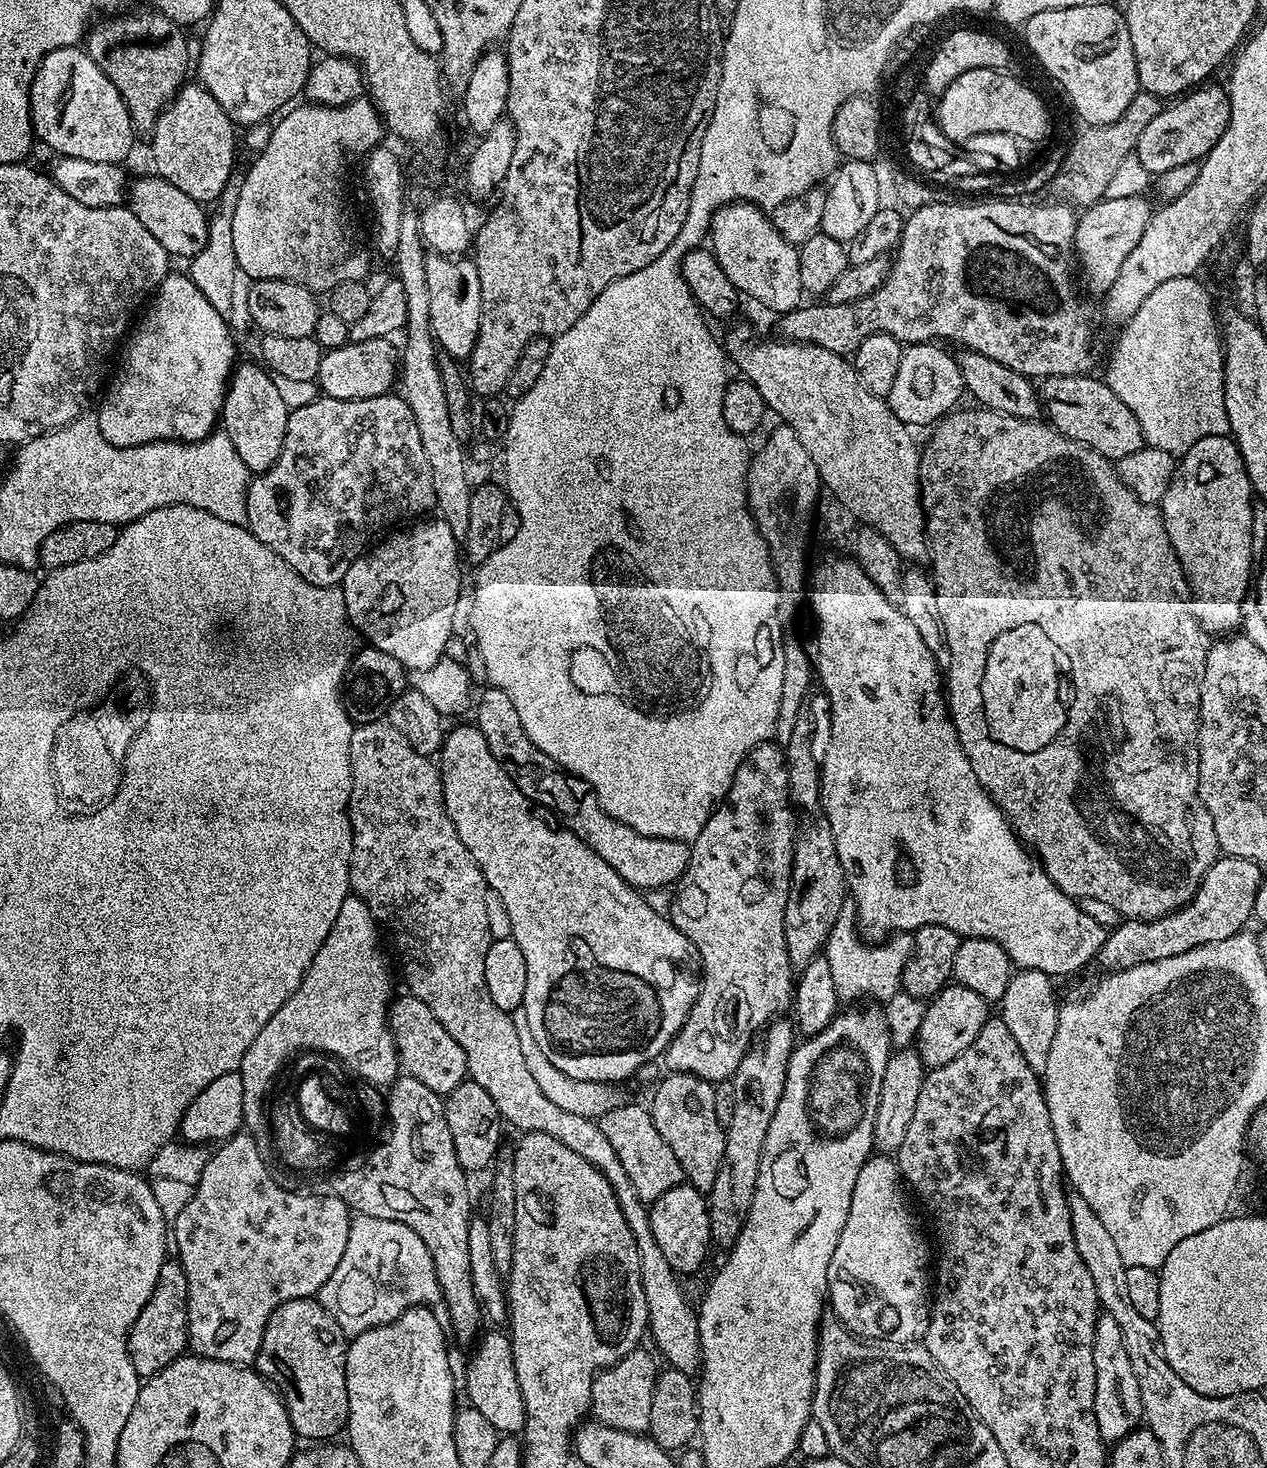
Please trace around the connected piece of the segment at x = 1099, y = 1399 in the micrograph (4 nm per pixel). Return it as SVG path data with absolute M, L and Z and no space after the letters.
M1102 1314L1096 1319L1094 1330L1094 1418L1098 1418L1098 1434L1104 1439L1105 1445L1111 1446L1118 1443L1126 1434L1141 1427L1144 1419L1142 1406L1142 1390L1138 1390L1138 1378L1134 1374L1134 1366L1130 1366L1130 1357L1126 1355L1126 1345L1122 1343L1122 1330L1114 1318Z

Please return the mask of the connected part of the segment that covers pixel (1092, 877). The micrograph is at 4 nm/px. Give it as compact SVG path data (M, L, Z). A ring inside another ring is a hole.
M971 406L965 412L953 410L943 417L931 429L932 437L928 445L923 445L920 453L920 501L924 507L924 531L928 542L928 560L932 584L936 588L938 598L938 618L942 622L944 631L944 646L946 649L946 661L948 660L948 672L946 668L946 703L952 717L952 725L960 735L960 745L970 758L970 766L978 778L980 785L987 790L989 798L1004 811L1008 823L1012 825L1021 844L1027 846L1034 853L1040 865L1050 874L1050 878L1066 895L1073 898L1085 896L1086 898L1098 898L1107 905L1114 906L1121 917L1129 920L1157 920L1171 912L1177 912L1192 901L1192 895L1200 885L1200 880L1214 866L1214 862L1221 855L1220 843L1214 834L1214 818L1210 818L1210 810L1200 797L1200 775L1198 774L1198 730L1200 729L1200 695L1202 694L1202 678L1206 670L1206 658L1208 657L1209 635L1201 627L1200 621L1194 615L1194 604L1190 599L1188 577L1184 575L1184 567L1178 562L1176 551L1172 548L1170 538L1166 534L1164 516L1155 504L1147 504L1137 498L1128 489L1116 474L1113 461L1105 456L1097 456L1088 448L1077 447L1071 440L1066 439L1062 433L1056 431L1051 424L1041 422L1039 419L1019 420L1010 414L995 412L983 406ZM1064 460L1064 468L1068 472L1081 472L1084 476L1076 476L1071 480L1068 476L1047 476L1040 472L1047 464L1056 464Z

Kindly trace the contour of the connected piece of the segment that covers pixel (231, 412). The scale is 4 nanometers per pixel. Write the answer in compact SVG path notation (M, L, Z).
M240 362L233 367L232 378L228 381L228 393L224 395L222 413L222 431L229 436L242 462L252 474L274 466L284 445L290 411L274 386L272 373L259 363L256 364Z

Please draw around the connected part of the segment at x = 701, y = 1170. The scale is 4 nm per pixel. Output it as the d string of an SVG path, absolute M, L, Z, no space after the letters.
M673 1072L665 1076L654 1088L656 1093L650 1103L652 1121L658 1126L658 1134L662 1134L666 1146L674 1150L674 1158L678 1158L678 1166L682 1166L685 1181L707 1194L711 1192L714 1178L718 1178L722 1166L726 1131L714 1111L716 1089L712 1082L696 1077L694 1073Z

